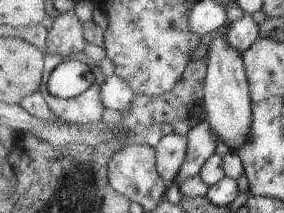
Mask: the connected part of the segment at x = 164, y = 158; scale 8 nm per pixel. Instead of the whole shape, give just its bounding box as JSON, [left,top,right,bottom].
[156,133,188,183]

